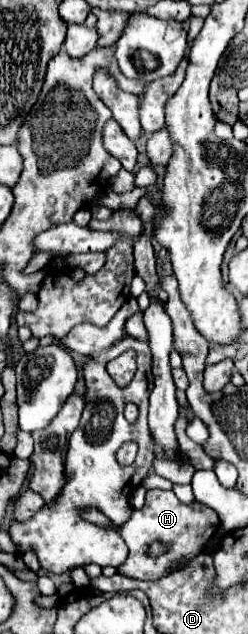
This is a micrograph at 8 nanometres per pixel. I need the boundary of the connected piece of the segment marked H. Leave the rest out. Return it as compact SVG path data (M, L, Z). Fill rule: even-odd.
M152 489L146 493L146 505L142 509L134 511L132 517L128 519L128 523L124 523L124 527L122 527L122 537L130 549L130 555L118 571L122 571L126 577L144 579L144 581L162 579L172 573L174 563L178 563L178 561L188 563L196 555L200 555L206 549L206 545L210 543L210 539L214 537L214 533L218 531L218 527L220 527L220 519L216 515L216 511L210 511L210 507L206 507L198 501L186 505L174 495L174 491ZM154 541L168 545L166 553L162 553L158 557L150 557L148 547Z

